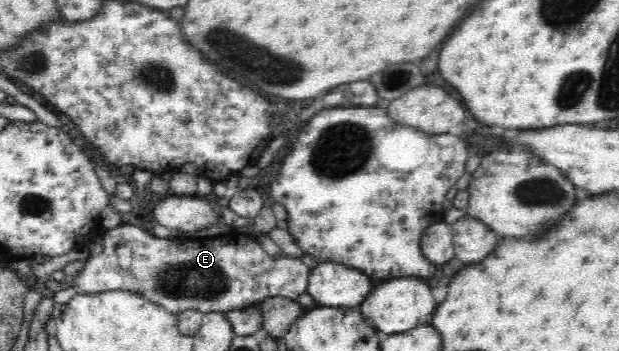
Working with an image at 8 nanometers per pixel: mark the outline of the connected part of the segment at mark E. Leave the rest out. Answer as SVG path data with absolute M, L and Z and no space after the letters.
M124 223L106 229L101 239L103 252L87 258L85 270L71 280L83 294L129 291L176 315L189 309L227 313L257 306L269 297L297 301L308 289L310 269L301 258L286 253L273 260L256 238L235 231L210 238L185 238L177 244L171 238L153 238L138 225Z

